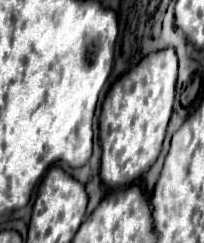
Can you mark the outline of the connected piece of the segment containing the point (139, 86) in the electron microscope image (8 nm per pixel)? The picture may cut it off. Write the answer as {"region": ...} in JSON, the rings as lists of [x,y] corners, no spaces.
{"region":[[[172,47],[148,53],[136,67],[124,73],[108,89],[100,113],[102,167],[100,177],[106,187],[128,187],[140,179],[156,161],[164,133],[172,115],[178,61]]]}

